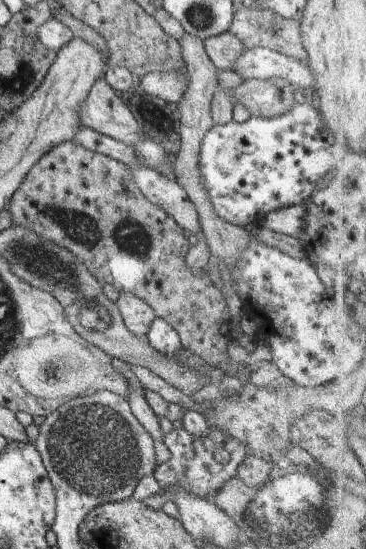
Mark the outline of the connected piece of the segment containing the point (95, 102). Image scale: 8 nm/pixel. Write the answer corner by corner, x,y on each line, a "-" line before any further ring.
105,74
91,87
81,109
81,118
83,127
92,128
130,147
151,140
123,104
120,94
109,86

